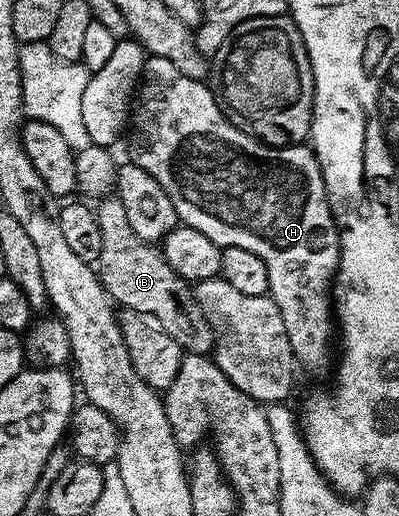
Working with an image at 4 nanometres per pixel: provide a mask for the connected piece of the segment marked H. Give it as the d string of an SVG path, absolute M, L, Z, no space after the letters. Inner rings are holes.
M148 55L144 60L144 74L134 96L134 106L130 112L130 130L126 135L126 143L127 139L127 158L131 162L137 163L142 169L146 169L146 173L150 173L150 177L154 177L154 181L158 181L158 185L162 185L162 189L166 189L176 210L177 220L183 226L198 229L198 233L206 233L206 237L210 237L210 241L214 241L222 249L225 247L250 249L250 253L254 253L254 257L262 257L268 274L268 295L280 306L282 321L286 321L286 337L290 337L292 353L297 364L303 370L305 367L306 370L313 371L316 375L326 374L328 366L330 366L330 371L334 363L333 356L332 359L328 356L331 351L332 354L334 351L334 299L330 294L330 288L333 286L336 270L340 264L340 231L336 228L336 219L332 216L332 210L328 204L324 178L316 160L316 152L312 150L311 146L270 147L268 144L260 142L259 139L242 133L242 129L238 129L222 113L216 96L207 82L186 77L186 73L178 73L178 69L174 69L174 65L170 65L170 61L166 61L166 57L157 55Z

